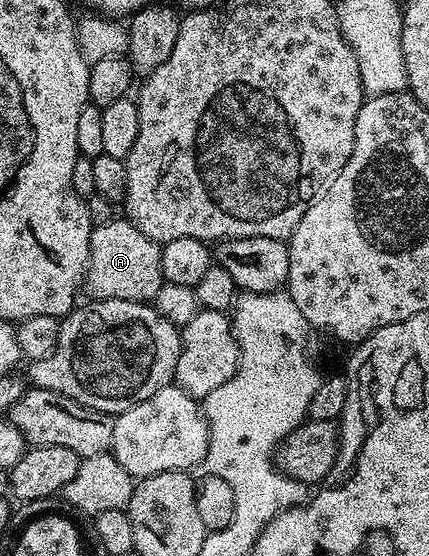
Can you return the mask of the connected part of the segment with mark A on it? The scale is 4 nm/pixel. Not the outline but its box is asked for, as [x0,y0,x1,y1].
[85,218,164,301]

